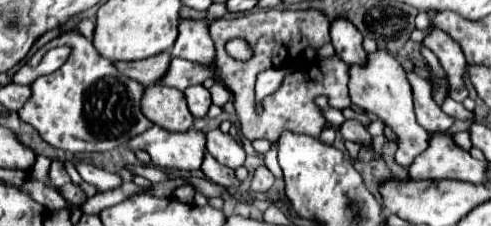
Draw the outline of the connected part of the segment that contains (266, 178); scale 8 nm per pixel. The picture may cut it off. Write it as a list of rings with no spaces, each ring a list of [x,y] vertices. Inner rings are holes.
[[[258,167],[252,175],[252,183],[250,183],[250,191],[268,191],[274,185],[274,175],[268,171],[268,167]]]

